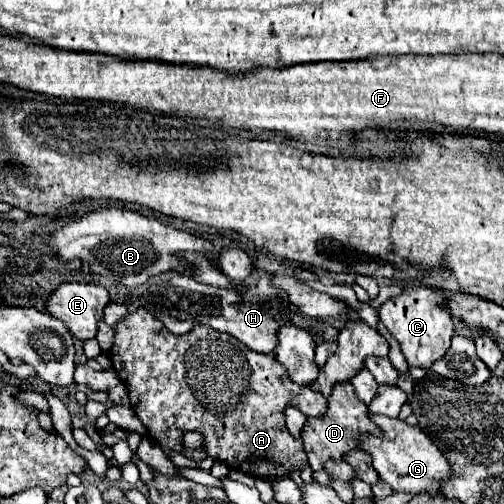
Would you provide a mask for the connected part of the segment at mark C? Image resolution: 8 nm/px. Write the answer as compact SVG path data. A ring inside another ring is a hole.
M410 288L400 292L394 298L388 298L378 314L382 324L388 328L388 332L400 342L402 354L406 356L406 362L410 366L420 366L420 368L430 368L436 360L440 360L448 346L450 346L450 338L454 336L454 322L452 322L452 314L448 312L448 308L444 308L444 296L434 290L434 288Z

